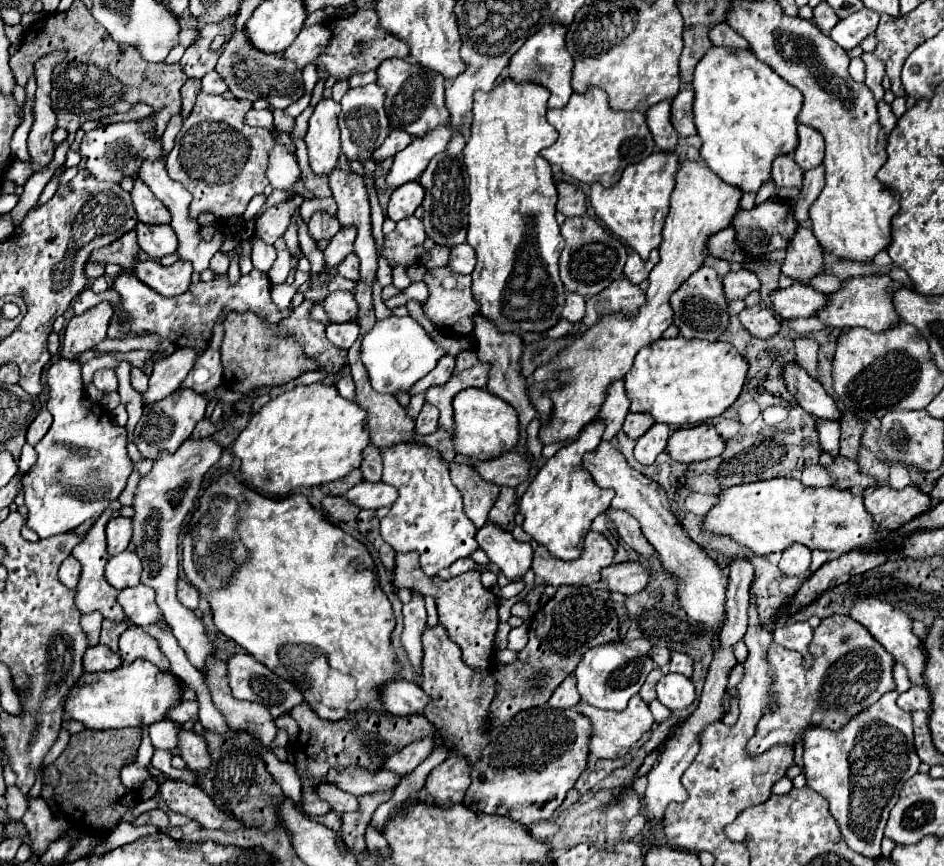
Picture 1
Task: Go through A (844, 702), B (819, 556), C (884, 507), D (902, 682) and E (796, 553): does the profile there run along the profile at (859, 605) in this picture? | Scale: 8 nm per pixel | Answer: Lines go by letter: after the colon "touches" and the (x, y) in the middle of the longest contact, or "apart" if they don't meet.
A: touches (873, 637)
B: apart
C: apart
D: touches (906, 669)
E: apart

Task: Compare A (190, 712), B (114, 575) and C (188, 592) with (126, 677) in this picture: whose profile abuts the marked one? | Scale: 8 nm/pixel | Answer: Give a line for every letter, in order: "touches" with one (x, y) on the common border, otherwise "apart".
A: touches (171, 707)
B: apart
C: apart

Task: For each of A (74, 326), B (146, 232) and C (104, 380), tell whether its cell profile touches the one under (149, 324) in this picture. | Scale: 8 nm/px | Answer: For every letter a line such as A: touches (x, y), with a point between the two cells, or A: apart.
A: touches (109, 325)
B: apart
C: apart

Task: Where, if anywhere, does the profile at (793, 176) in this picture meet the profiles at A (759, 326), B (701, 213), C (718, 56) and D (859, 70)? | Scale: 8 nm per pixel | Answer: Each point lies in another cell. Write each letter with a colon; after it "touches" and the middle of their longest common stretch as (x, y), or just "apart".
A: apart
B: apart
C: touches (773, 160)
D: apart

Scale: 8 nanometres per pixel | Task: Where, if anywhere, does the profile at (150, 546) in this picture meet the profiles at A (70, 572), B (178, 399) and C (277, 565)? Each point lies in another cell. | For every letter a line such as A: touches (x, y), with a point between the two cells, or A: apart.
A: apart
B: touches (170, 451)
C: touches (192, 511)

